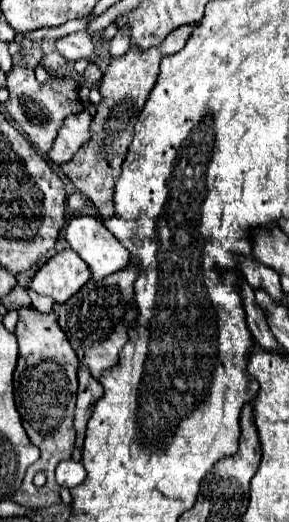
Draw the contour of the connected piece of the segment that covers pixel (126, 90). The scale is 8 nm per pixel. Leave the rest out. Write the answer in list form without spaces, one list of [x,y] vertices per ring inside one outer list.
[[[182,26],[170,32],[160,46],[150,48],[150,50],[130,48],[124,56],[112,58],[112,62],[108,64],[104,72],[104,78],[98,88],[102,94],[102,100],[100,104],[96,104],[96,118],[92,116],[92,138],[84,146],[80,146],[80,150],[74,154],[70,162],[60,166],[64,176],[76,186],[76,190],[80,190],[82,196],[86,196],[102,212],[104,218],[110,218],[114,214],[114,202],[112,202],[114,182],[120,176],[120,166],[132,142],[138,112],[142,110],[152,86],[156,84],[160,60],[164,56],[176,54],[178,50],[182,50],[192,30],[194,26]]]

